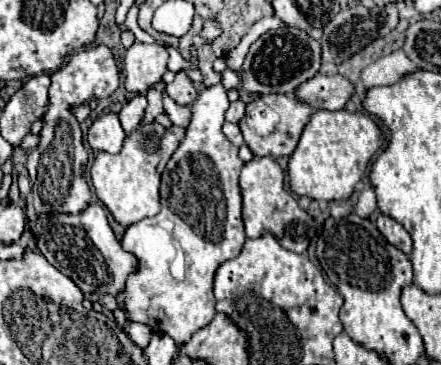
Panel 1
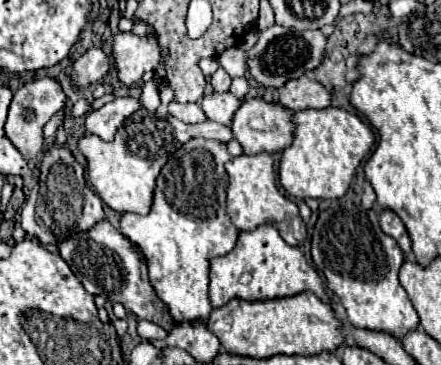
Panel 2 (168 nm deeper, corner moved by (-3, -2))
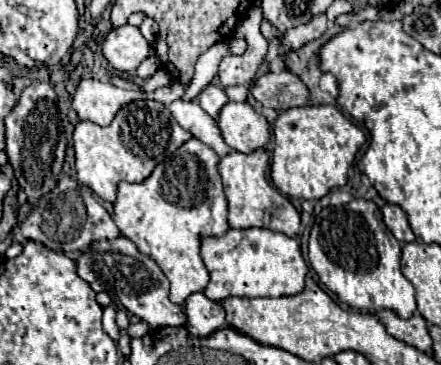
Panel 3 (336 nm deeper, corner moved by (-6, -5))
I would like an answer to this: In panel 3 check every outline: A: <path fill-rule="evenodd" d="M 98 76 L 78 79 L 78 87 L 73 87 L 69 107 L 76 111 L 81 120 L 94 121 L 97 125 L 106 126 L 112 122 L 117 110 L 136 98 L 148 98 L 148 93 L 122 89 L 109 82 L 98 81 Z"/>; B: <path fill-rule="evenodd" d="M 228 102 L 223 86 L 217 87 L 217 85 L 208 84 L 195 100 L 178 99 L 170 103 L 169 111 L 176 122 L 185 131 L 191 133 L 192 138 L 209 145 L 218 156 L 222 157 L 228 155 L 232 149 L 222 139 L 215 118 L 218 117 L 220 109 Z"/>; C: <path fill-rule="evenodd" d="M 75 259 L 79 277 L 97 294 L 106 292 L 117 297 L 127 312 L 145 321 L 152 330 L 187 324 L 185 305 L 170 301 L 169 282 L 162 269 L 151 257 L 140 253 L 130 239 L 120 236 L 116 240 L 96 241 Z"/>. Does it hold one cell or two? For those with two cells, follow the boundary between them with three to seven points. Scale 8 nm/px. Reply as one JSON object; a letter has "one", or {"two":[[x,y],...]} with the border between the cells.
{"A":"one","B":{"two":[[196,98],[197,102],[214,118]]},"C":"one"}

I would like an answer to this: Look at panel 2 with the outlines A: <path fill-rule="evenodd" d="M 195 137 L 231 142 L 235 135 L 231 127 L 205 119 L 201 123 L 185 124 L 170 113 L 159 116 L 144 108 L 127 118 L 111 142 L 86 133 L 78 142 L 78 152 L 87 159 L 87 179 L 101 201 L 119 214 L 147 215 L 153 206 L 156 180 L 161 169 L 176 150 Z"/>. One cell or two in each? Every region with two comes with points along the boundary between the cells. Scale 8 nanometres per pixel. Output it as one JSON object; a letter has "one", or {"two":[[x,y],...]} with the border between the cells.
{"A":"one"}

